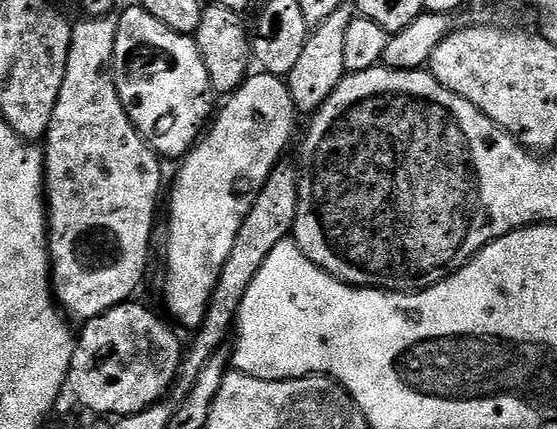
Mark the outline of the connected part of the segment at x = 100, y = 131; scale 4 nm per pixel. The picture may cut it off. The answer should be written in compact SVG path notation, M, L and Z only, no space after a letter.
M110 16L93 17L75 21L71 31L71 46L65 67L65 79L61 83L61 95L57 95L57 107L47 128L43 150L43 187L47 211L47 244L51 250L51 272L55 300L72 322L86 323L97 315L109 311L114 305L130 302L147 273L147 256L151 253L151 232L155 229L155 204L159 201L159 188L163 185L163 169L159 154L147 146L147 140L133 127L121 99L117 95L115 78L109 72L115 55L115 21Z

